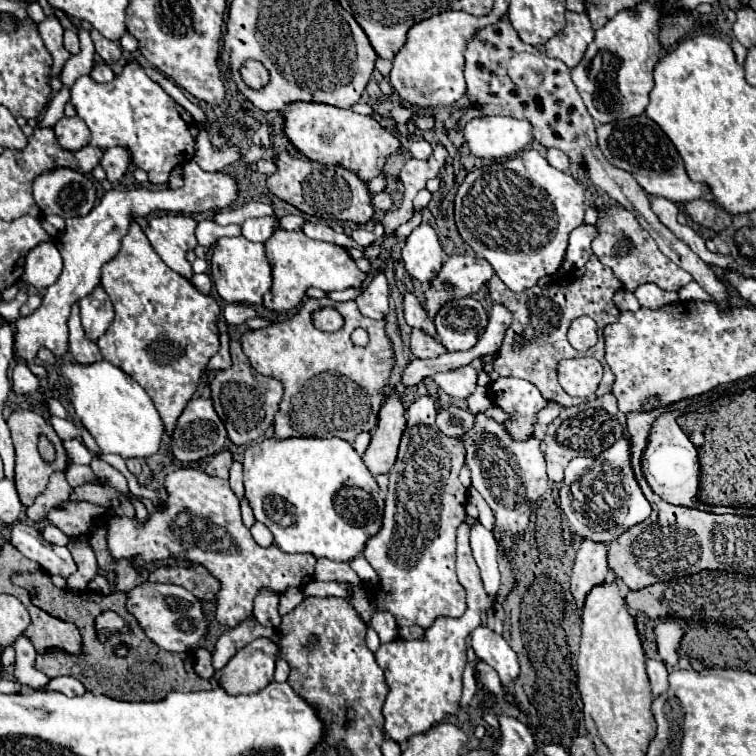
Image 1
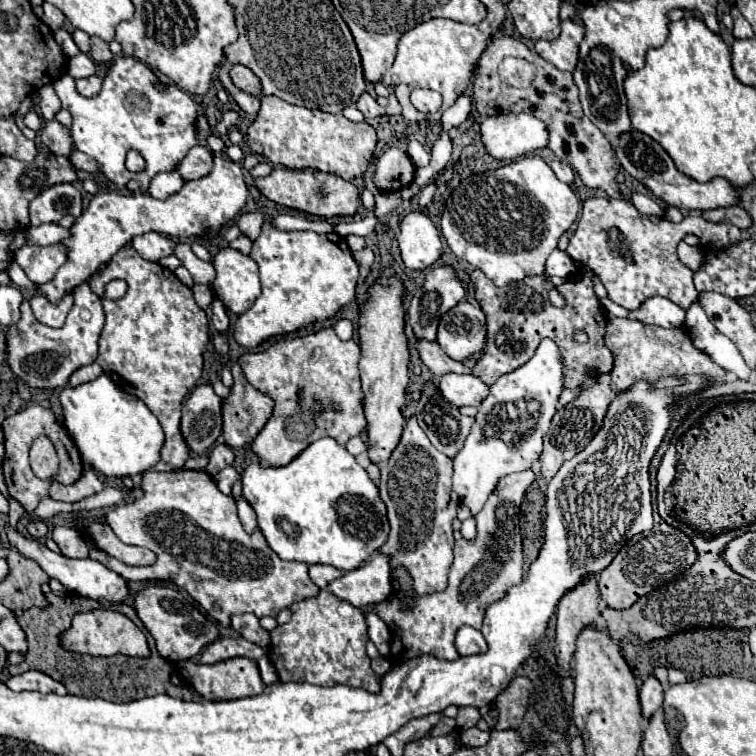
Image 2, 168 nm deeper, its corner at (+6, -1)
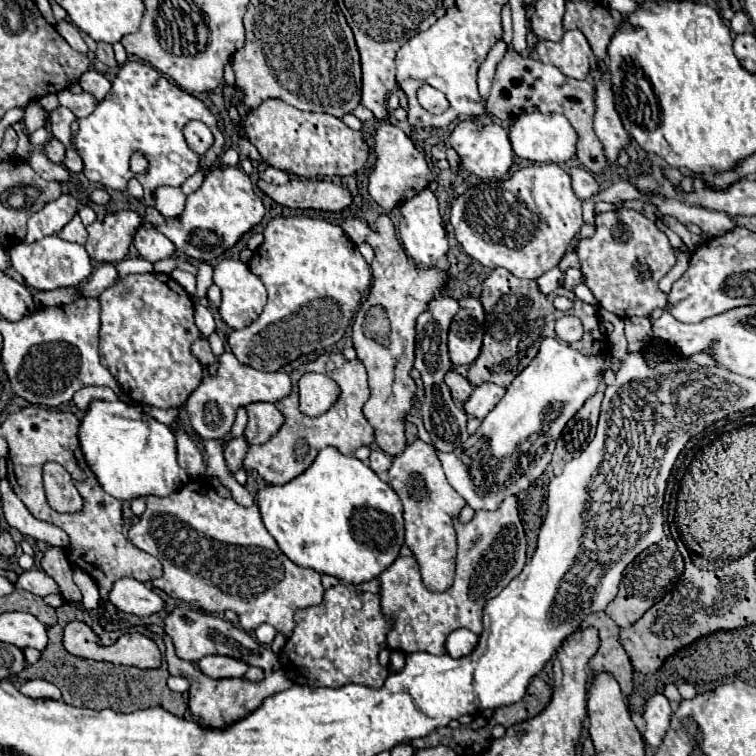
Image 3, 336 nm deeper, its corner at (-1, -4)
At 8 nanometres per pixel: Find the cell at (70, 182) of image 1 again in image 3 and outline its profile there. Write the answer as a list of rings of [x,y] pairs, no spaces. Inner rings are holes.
[[[64,193],[58,199],[44,205],[44,209],[36,211],[28,221],[26,243],[34,243],[42,237],[58,233],[78,211],[78,201],[74,195]]]

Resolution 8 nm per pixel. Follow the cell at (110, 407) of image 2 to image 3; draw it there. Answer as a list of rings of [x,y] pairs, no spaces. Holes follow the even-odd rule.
[[[94,399],[78,431],[86,463],[106,493],[116,499],[170,495],[188,483],[188,473],[176,463],[176,439],[168,425],[150,417],[142,405]]]

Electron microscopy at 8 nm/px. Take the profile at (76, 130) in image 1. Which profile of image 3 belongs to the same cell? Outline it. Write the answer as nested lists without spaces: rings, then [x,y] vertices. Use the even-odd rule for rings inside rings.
[[[52,137],[52,139],[44,145],[44,153],[46,153],[46,157],[48,157],[50,161],[62,163],[62,161],[64,161],[64,153],[66,153],[66,145],[64,145],[60,139]]]

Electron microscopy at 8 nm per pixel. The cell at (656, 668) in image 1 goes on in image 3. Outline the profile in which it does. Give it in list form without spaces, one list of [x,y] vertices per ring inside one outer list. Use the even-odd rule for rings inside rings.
[[[656,693],[648,699],[646,709],[644,709],[644,719],[646,719],[644,739],[648,745],[652,745],[652,747],[660,745],[660,741],[670,725],[670,715],[672,715],[672,705],[662,693]]]

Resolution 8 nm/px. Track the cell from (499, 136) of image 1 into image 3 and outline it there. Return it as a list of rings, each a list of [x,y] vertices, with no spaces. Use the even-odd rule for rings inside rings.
[[[526,113],[520,115],[508,129],[512,151],[516,157],[534,161],[534,163],[564,163],[576,153],[576,131],[562,115],[542,115]]]

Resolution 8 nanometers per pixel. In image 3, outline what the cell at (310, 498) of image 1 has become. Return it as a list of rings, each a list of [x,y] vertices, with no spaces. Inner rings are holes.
[[[324,447],[318,457],[314,459],[314,463],[304,471],[300,473],[298,477],[294,477],[292,481],[284,483],[284,485],[266,485],[262,487],[258,493],[256,493],[256,503],[260,507],[260,513],[262,513],[262,519],[264,519],[264,525],[266,529],[270,531],[270,535],[276,539],[278,547],[282,549],[282,553],[296,565],[300,567],[310,567],[318,573],[328,573],[328,575],[334,575],[346,583],[362,583],[362,581],[370,581],[374,577],[378,577],[388,565],[392,565],[392,561],[398,557],[400,553],[400,547],[404,545],[404,519],[402,519],[402,503],[398,499],[398,495],[394,493],[394,489],[384,483],[368,465],[364,465],[360,459],[356,459],[354,455],[344,455],[340,453],[336,447]]]

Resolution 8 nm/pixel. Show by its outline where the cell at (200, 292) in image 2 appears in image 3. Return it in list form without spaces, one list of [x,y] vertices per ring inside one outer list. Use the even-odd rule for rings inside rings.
[[[196,305],[196,325],[204,337],[210,337],[214,333],[214,317],[208,307]]]

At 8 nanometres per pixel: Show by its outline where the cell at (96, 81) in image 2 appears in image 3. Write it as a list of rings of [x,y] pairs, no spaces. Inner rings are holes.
[[[64,89],[64,91],[58,93],[58,99],[60,99],[60,105],[68,107],[76,117],[88,117],[98,105],[96,97],[92,93],[88,93],[88,91],[72,93],[72,91]]]

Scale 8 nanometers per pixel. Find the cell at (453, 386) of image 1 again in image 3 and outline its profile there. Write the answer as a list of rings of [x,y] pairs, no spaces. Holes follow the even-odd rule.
[[[482,383],[472,391],[472,395],[462,403],[462,407],[468,415],[484,419],[494,409],[494,405],[504,397],[504,393],[504,387],[498,387],[494,383]]]

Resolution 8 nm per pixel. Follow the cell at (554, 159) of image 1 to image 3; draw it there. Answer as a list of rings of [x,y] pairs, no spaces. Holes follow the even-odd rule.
[[[572,167],[570,179],[572,179],[572,189],[580,199],[590,199],[592,195],[596,195],[600,191],[594,175],[588,173],[584,167]]]

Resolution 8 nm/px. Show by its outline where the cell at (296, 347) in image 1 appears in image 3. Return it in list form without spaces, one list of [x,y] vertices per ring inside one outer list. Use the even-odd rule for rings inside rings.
[[[326,351],[320,357],[296,367],[290,373],[290,379],[292,379],[290,395],[276,401],[276,407],[282,411],[282,415],[286,419],[284,425],[264,445],[250,447],[246,457],[244,457],[244,467],[256,469],[270,485],[284,485],[290,479],[294,479],[296,475],[300,475],[304,469],[308,469],[308,447],[312,451],[320,451],[322,447],[332,445],[340,453],[352,455],[358,447],[370,445],[374,441],[374,429],[370,427],[370,423],[366,421],[366,417],[362,413],[362,407],[370,397],[370,387],[368,387],[366,367],[360,359],[348,361],[342,355],[342,351]],[[306,371],[324,373],[340,387],[340,395],[338,395],[336,403],[324,415],[320,415],[316,419],[300,419],[300,411],[298,411],[298,385],[296,383]]]

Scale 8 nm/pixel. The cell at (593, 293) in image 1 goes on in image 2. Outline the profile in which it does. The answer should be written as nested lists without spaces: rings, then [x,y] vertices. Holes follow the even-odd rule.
[[[481,270],[471,272],[471,282],[475,284],[475,298],[481,304],[481,310],[487,318],[487,342],[485,354],[475,362],[471,374],[481,378],[487,386],[491,386],[499,376],[513,372],[523,366],[537,350],[543,338],[551,338],[557,342],[565,360],[565,388],[577,388],[585,378],[599,376],[613,368],[613,354],[605,346],[605,316],[599,310],[599,298],[593,292],[591,274],[579,272],[575,278],[565,280],[565,284],[557,286],[557,290],[565,296],[567,306],[555,308],[551,306],[547,292],[551,284],[545,276],[531,276],[519,282],[511,282],[509,286],[493,286],[489,278]],[[577,330],[587,334],[587,342],[579,344],[573,336]],[[585,368],[595,368],[593,374],[585,374]]]

